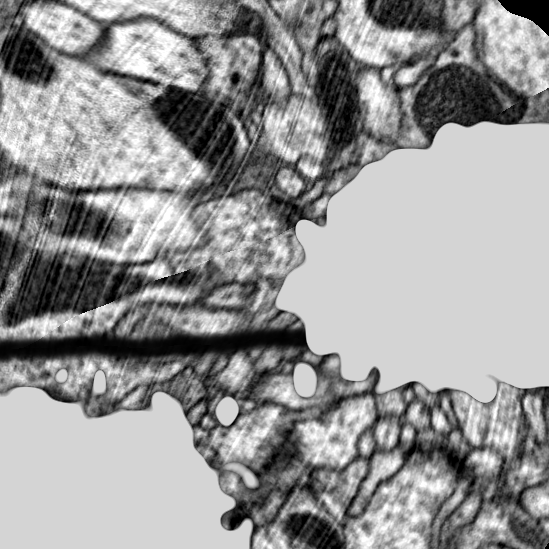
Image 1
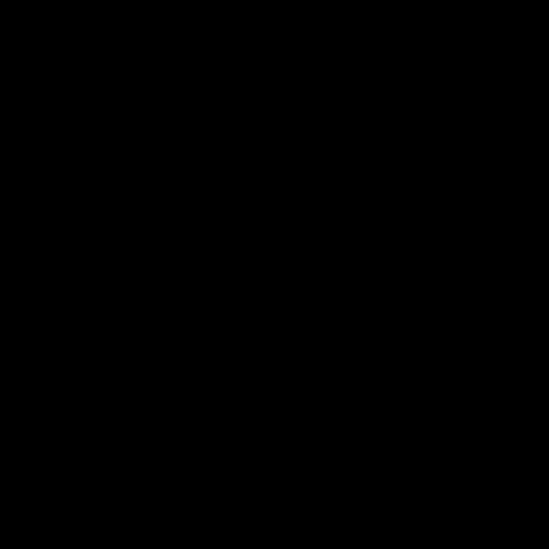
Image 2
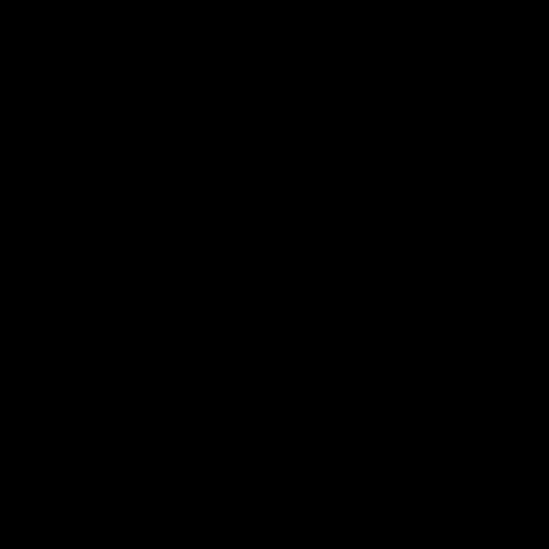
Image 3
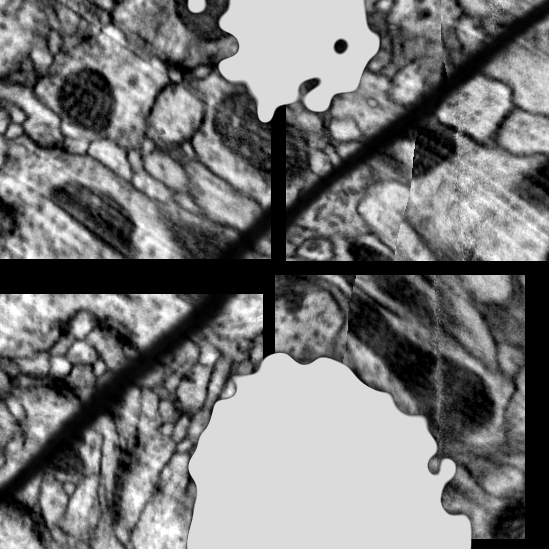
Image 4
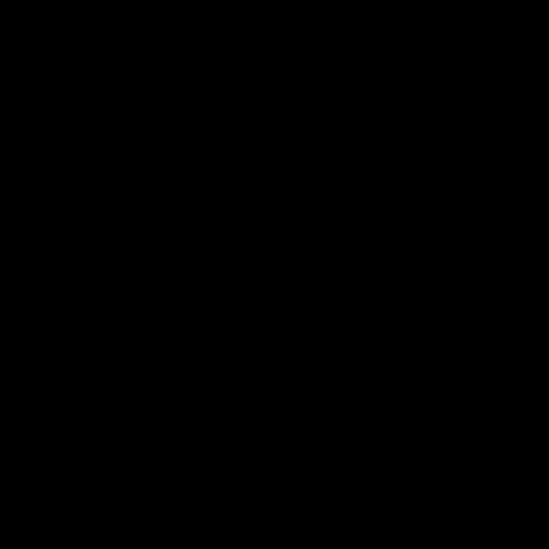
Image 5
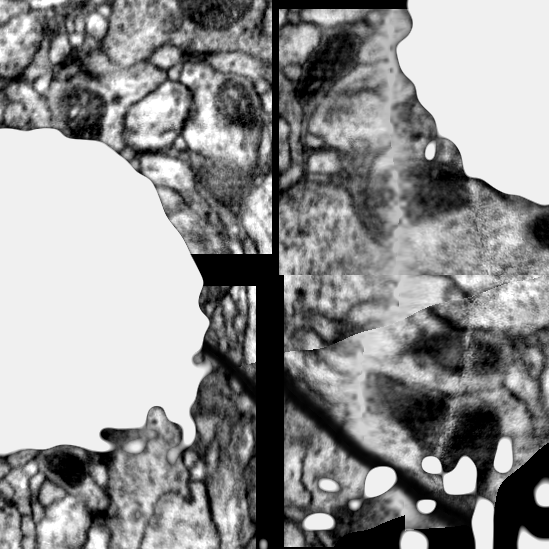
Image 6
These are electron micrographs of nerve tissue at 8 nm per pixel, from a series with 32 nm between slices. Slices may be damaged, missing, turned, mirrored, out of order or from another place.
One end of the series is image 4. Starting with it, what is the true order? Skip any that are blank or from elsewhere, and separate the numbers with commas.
4, 1, 6

